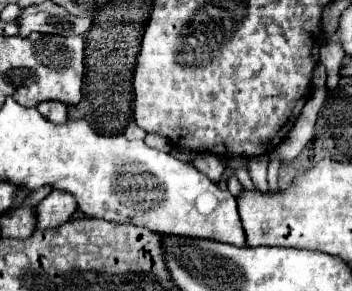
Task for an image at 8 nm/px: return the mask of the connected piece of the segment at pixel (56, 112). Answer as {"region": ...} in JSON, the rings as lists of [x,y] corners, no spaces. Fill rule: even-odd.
{"region":[[[42,101],[36,105],[36,109],[44,113],[48,119],[52,119],[54,123],[68,121],[68,105],[62,101]]]}

